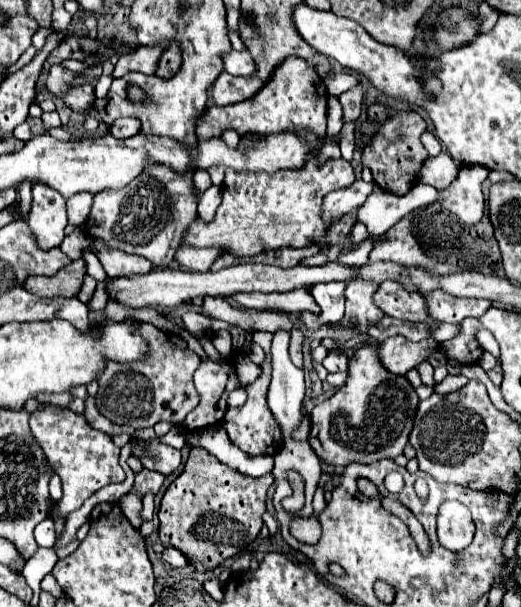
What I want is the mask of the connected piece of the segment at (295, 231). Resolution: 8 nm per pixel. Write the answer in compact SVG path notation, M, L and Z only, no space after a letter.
M310 158L302 170L278 170L278 174L234 174L234 170L226 170L224 184L222 184L222 204L218 206L216 218L210 224L194 222L184 238L182 248L176 252L176 262L180 266L190 268L192 272L208 272L210 266L222 256L224 252L236 256L236 258L248 258L256 256L260 252L270 252L278 248L306 248L316 244L322 252L328 250L326 246L326 234L330 232L330 224L322 218L322 202L326 194L334 190L348 188L354 182L354 170L350 162L344 158L328 158L324 164L318 162L318 158Z

